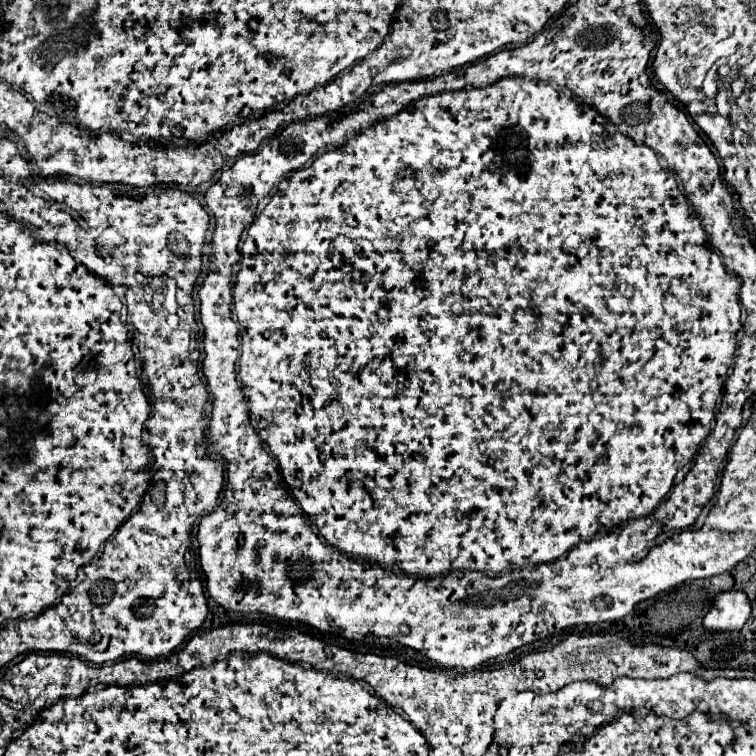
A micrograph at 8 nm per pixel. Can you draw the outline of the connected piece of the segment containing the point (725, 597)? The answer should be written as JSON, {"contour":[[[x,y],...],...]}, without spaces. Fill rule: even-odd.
{"contour":[[[722,592],[704,616],[704,628],[732,632],[740,630],[750,618],[750,600],[744,592]]]}

